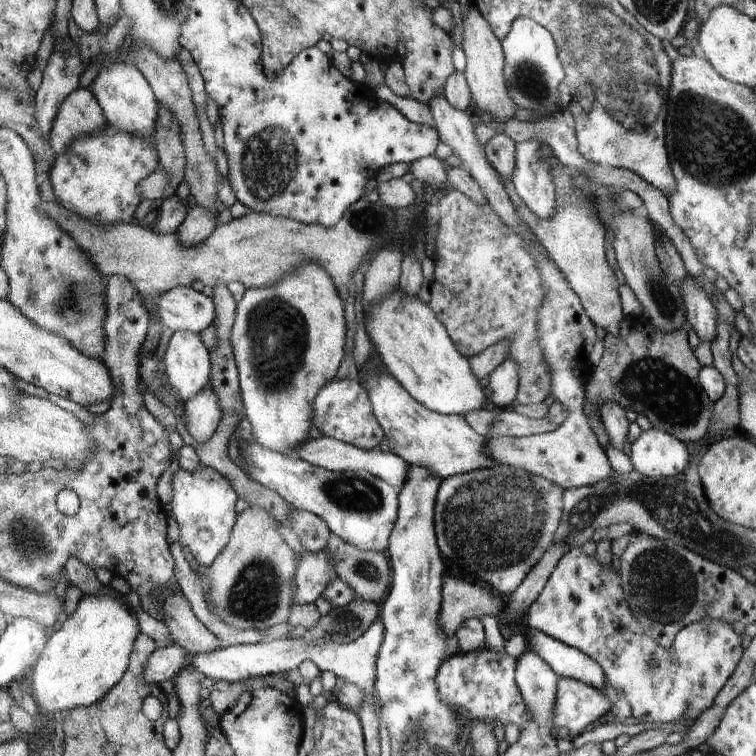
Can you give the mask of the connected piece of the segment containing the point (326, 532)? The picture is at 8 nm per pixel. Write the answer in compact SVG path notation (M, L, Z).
M291 508L290 530L297 534L306 551L315 553L327 548L331 530L324 520L308 511Z

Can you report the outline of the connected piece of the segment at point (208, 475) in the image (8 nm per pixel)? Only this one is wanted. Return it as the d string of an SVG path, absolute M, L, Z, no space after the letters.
M202 467L200 470L185 471L179 469L173 474L172 514L176 519L180 530L179 542L182 546L188 546L192 556L196 558L200 568L205 571L226 546L231 530L233 529L237 512L234 509L238 500L235 488L217 470L210 467Z

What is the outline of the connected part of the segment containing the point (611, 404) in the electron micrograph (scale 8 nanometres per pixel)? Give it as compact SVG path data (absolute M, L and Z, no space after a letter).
M604 401L599 406L599 418L606 427L611 445L618 450L624 450L624 446L628 444L630 423L624 416L622 406L614 401Z

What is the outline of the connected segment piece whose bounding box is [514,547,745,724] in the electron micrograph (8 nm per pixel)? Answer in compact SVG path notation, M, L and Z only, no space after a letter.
M582 547L571 548L558 561L540 596L527 608L518 626L514 626L514 630L518 629L541 630L593 658L602 667L612 688L625 696L631 708L632 721L640 723L682 723L688 716L696 720L714 704L728 678L734 676L745 652L742 650L742 636L732 630L732 625L712 617L680 629L670 650L660 646L632 614L620 573L614 572L611 564L600 564L595 555L584 553Z

